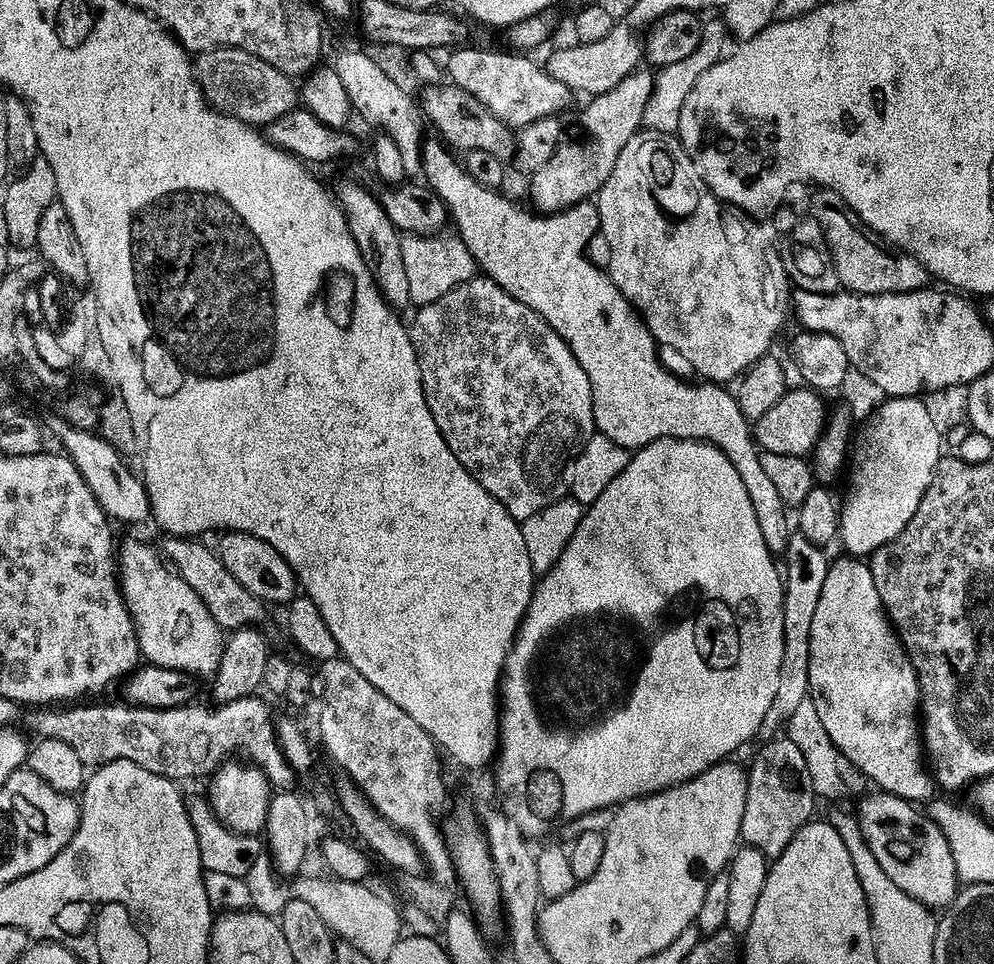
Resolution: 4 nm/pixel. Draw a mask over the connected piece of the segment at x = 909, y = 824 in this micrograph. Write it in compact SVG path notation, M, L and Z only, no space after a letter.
M887 794L870 795L860 800L858 819L870 850L874 850L874 858L878 858L878 866L890 874L890 880L898 886L898 890L910 894L929 910L944 908L951 900L953 903L962 881L956 872L950 842L942 830L919 807L907 800Z

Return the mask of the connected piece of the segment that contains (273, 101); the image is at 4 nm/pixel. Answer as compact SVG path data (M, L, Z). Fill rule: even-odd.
M218 48L214 52L203 53L195 61L194 68L205 101L225 117L240 120L249 126L267 126L286 113L285 77L261 60L252 59L250 54L238 52L235 48Z

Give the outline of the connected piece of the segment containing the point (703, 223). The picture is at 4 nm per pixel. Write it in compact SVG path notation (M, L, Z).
M638 134L626 147L620 151L616 165L607 181L598 193L595 201L596 209L600 215L599 235L604 236L608 243L608 265L606 271L612 277L614 286L628 299L628 303L635 308L636 312L643 320L644 325L650 330L650 334L655 338L658 345L658 355L660 363L667 368L674 376L681 378L692 378L697 376L697 381L707 382L717 386L731 385L731 380L739 381L741 377L755 367L764 357L767 357L773 350L772 343L776 340L776 335L784 328L788 316L790 320L790 292L788 296L788 282L790 286L790 272L778 264L772 268L765 268L764 260L768 259L774 248L772 240L759 228L755 219L741 214L737 209L727 205L723 200L719 200L715 194L708 189L702 174L696 169L696 164L688 157L684 145L676 138L649 138L647 135Z

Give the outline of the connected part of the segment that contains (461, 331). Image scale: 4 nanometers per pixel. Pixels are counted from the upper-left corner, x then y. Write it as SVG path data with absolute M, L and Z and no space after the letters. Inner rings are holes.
M473 278L464 284L459 284L453 292L446 294L446 298L423 305L417 312L420 313L413 318L412 324L410 320L410 335L418 358L424 397L430 408L430 414L454 458L458 458L458 462L472 475L472 478L477 480L517 522L534 518L534 514L546 510L552 504L557 504L566 492L568 465L583 452L584 445L596 432L590 380L578 360L574 358L570 346L544 319L534 314L534 310L522 306L522 302L506 294L493 280L487 278Z

